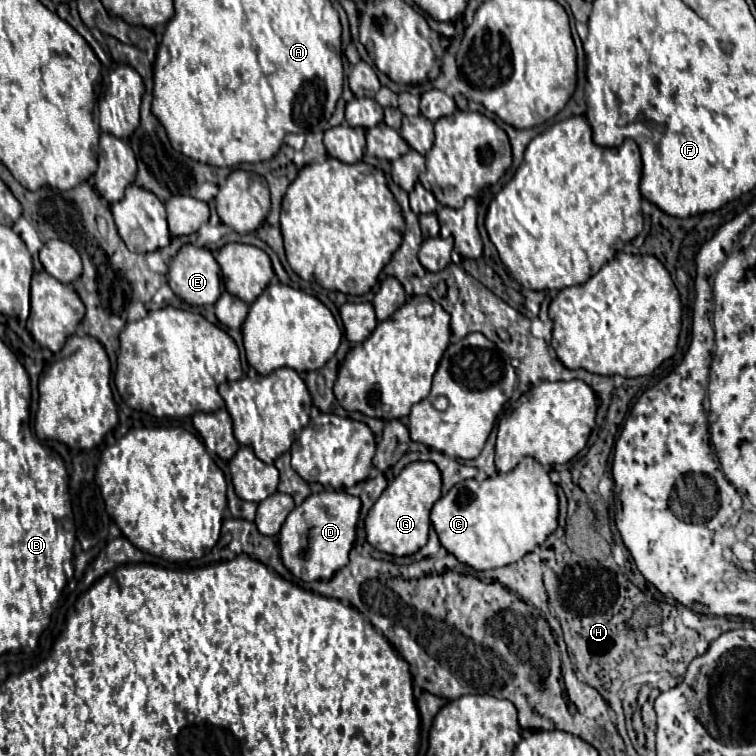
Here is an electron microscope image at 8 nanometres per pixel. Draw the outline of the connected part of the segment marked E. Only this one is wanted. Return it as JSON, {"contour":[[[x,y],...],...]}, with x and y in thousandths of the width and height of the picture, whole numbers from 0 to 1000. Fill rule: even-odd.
{"contour":[[[242,325],[224,349],[226,384],[253,405],[284,402],[295,389],[292,354],[274,328]]]}

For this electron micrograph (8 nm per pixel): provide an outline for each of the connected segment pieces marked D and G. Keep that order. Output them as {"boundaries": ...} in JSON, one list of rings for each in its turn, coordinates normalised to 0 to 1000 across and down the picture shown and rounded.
{"boundaries":[[[[456,651],[411,653],[377,688],[369,704],[369,728],[377,751],[401,770],[435,767],[448,751],[459,749],[462,728],[470,717],[478,661]]],[[[544,611],[530,622],[528,630],[509,646],[501,661],[488,675],[481,697],[485,717],[504,730],[520,735],[544,735],[565,720],[565,706],[570,698],[570,672],[583,659],[583,624],[573,611]]]]}

